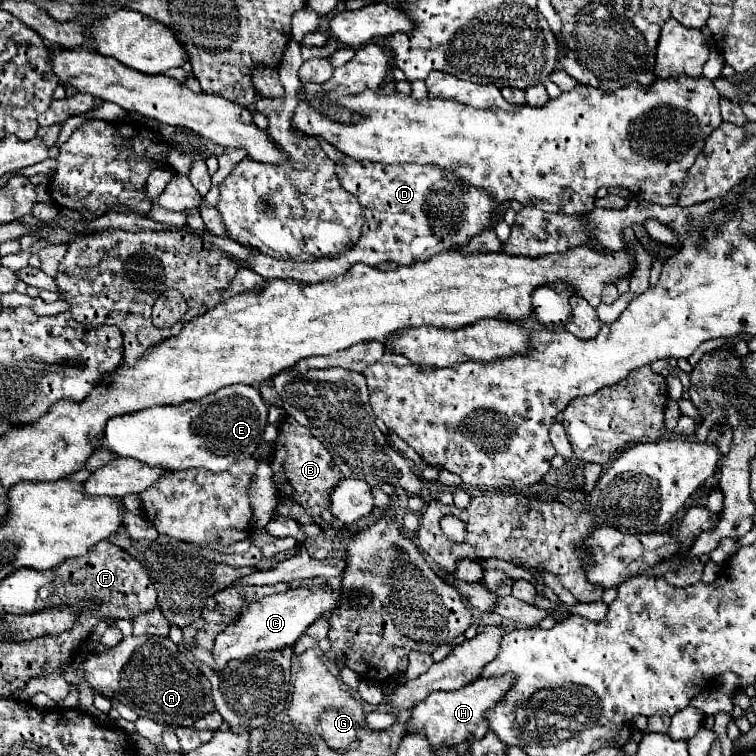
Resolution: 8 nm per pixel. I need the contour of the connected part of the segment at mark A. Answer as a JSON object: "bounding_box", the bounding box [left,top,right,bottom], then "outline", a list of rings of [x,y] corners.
{"bounding_box":[82,637,214,727],"outline":[[[126,637],[106,653],[88,655],[82,673],[94,691],[118,699],[140,717],[148,717],[162,727],[192,727],[196,719],[214,711],[208,679],[196,671],[184,653],[178,653],[178,647],[168,637]]]}

